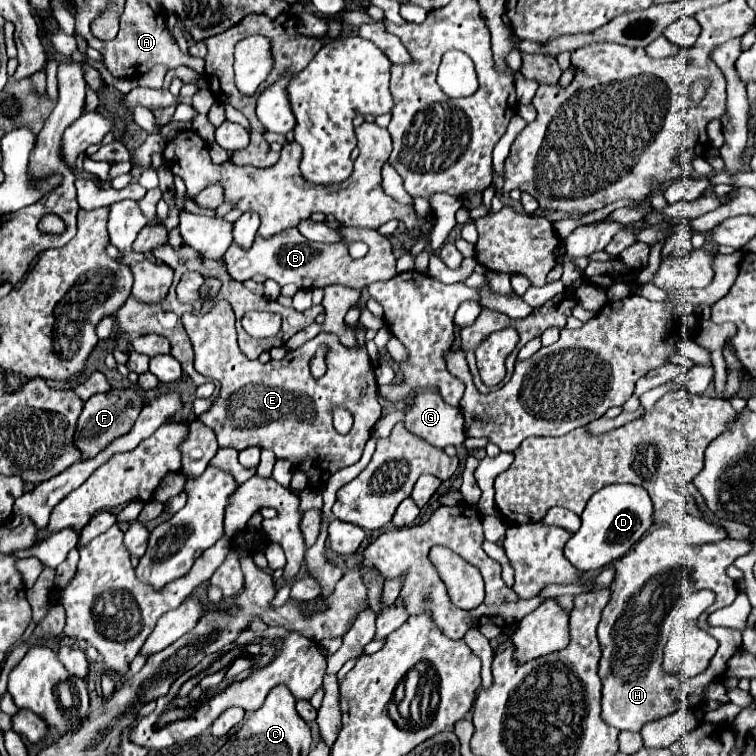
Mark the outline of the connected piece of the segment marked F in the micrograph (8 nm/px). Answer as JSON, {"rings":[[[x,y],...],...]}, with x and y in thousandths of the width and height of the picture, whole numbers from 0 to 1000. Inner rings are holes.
{"rings":[[[176,513],[144,516],[144,519],[120,524],[110,537],[110,545],[99,569],[99,590],[107,595],[110,608],[126,606],[134,595],[139,595],[139,590],[144,590],[149,582],[168,574],[176,566],[189,537],[192,537],[192,526],[184,524]]]}

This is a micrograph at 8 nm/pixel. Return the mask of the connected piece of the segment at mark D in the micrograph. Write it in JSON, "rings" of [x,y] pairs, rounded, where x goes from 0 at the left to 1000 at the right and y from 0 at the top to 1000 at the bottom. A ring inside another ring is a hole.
{"rings":[[[808,640],[782,656],[769,688],[769,698],[747,722],[747,738],[771,757],[792,754],[827,735],[864,696],[864,664],[851,643]]]}

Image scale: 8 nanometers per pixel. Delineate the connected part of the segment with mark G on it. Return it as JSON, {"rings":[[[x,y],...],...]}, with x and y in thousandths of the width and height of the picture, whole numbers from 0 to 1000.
{"rings":[[[565,516],[549,521],[544,537],[536,542],[533,561],[541,571],[578,593],[594,587],[610,590],[615,585],[610,542],[591,534],[581,519]]]}

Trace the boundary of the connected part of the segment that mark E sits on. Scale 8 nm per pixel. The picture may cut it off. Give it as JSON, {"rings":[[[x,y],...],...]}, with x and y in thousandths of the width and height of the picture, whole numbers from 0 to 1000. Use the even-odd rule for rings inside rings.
{"rings":[[[287,397],[269,418],[247,413],[239,423],[255,452],[261,492],[292,505],[292,521],[282,540],[263,553],[282,566],[292,593],[308,590],[321,595],[345,590],[361,595],[366,606],[380,606],[393,614],[393,619],[406,627],[409,643],[419,648],[430,643],[438,624],[475,611],[483,585],[488,582],[496,558],[504,553],[496,492],[483,460],[483,434],[470,431],[472,460],[454,458],[446,442],[425,439],[398,460],[382,466],[372,479],[356,476],[353,481],[345,481],[343,476],[329,476],[319,468],[311,415],[300,397]],[[425,455],[435,458],[433,495],[417,503],[409,481]],[[443,537],[462,540],[470,553],[470,561],[459,574],[448,574],[440,566],[438,545]]]}

